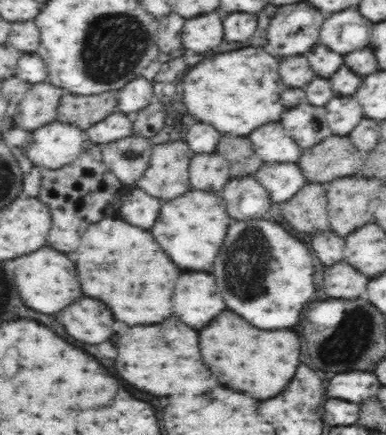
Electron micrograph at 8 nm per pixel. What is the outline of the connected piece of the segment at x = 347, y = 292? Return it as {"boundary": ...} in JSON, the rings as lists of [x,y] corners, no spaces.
{"boundary":[[[338,262],[324,270],[322,288],[316,290],[314,300],[328,300],[328,298],[358,298],[364,294],[368,278],[356,272],[348,262]]]}

